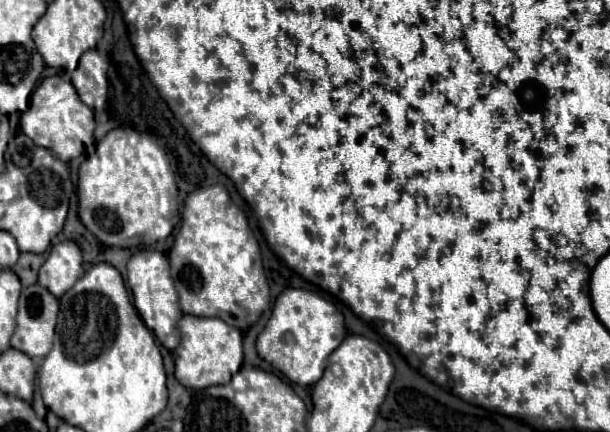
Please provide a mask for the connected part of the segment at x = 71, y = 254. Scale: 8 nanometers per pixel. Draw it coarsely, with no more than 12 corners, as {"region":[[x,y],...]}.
{"region":[[57,243],[39,285],[61,297],[83,277],[77,243]]}

